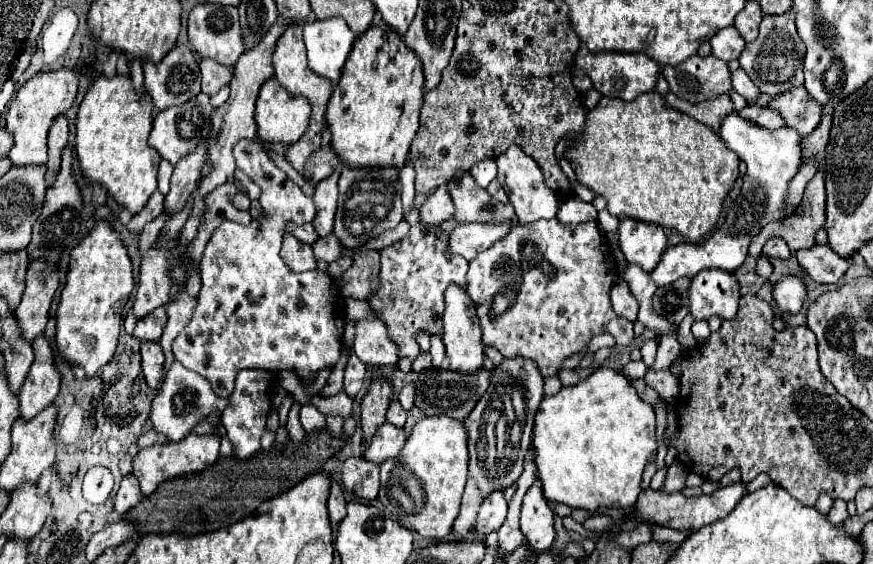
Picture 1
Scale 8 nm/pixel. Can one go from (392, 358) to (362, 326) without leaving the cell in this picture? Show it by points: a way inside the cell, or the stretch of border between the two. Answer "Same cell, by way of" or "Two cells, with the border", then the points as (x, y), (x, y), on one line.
Same cell, by way of (388, 347)

